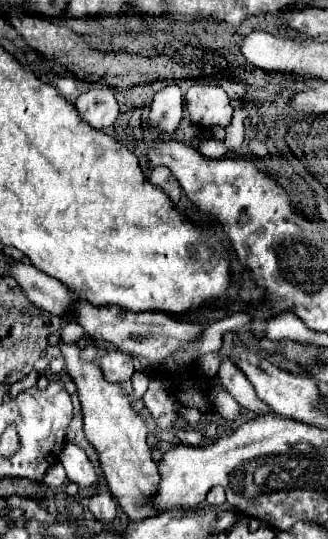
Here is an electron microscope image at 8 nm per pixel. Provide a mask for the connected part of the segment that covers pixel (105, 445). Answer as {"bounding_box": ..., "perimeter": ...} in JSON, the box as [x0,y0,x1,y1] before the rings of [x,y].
{"bounding_box":[60,344,160,522],"perimeter":[[[62,344],[60,350],[66,358],[66,372],[72,376],[78,388],[84,412],[84,434],[90,440],[90,444],[98,450],[100,466],[112,496],[128,514],[130,522],[140,522],[148,516],[154,516],[156,510],[150,504],[150,496],[156,492],[160,484],[160,474],[156,462],[150,456],[152,450],[146,444],[148,430],[144,420],[132,410],[132,400],[126,396],[126,392],[118,384],[112,384],[102,376],[100,366],[92,362],[82,362],[78,358],[80,348],[76,344]]]}

